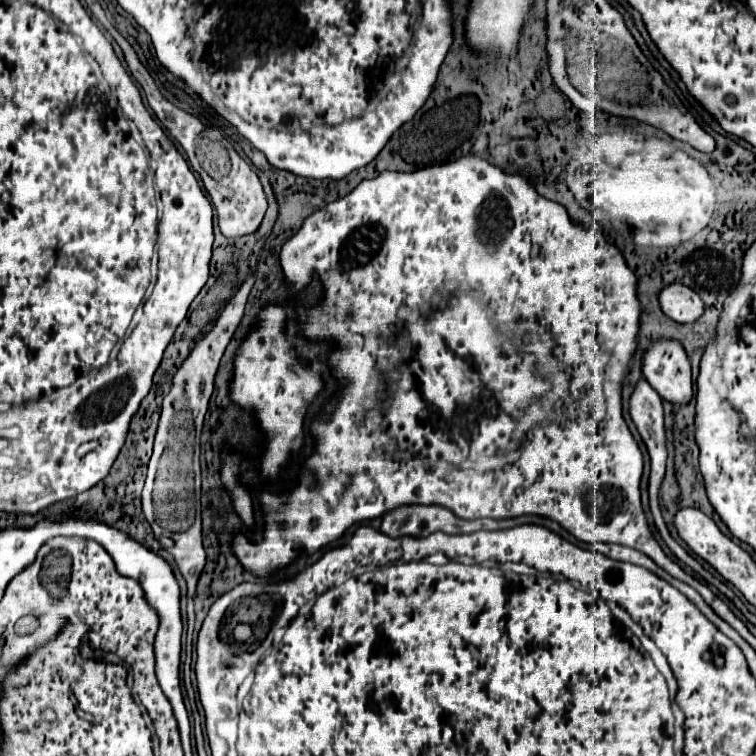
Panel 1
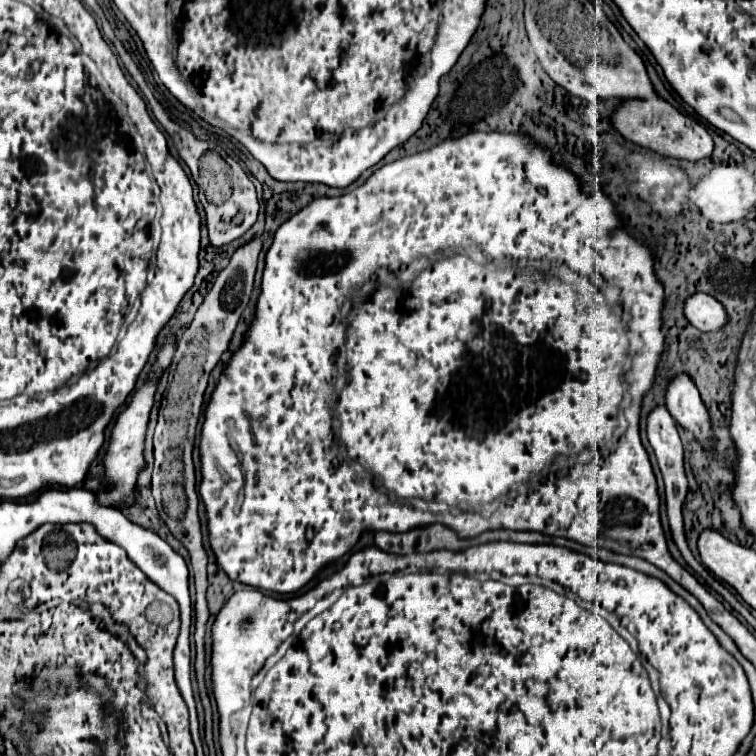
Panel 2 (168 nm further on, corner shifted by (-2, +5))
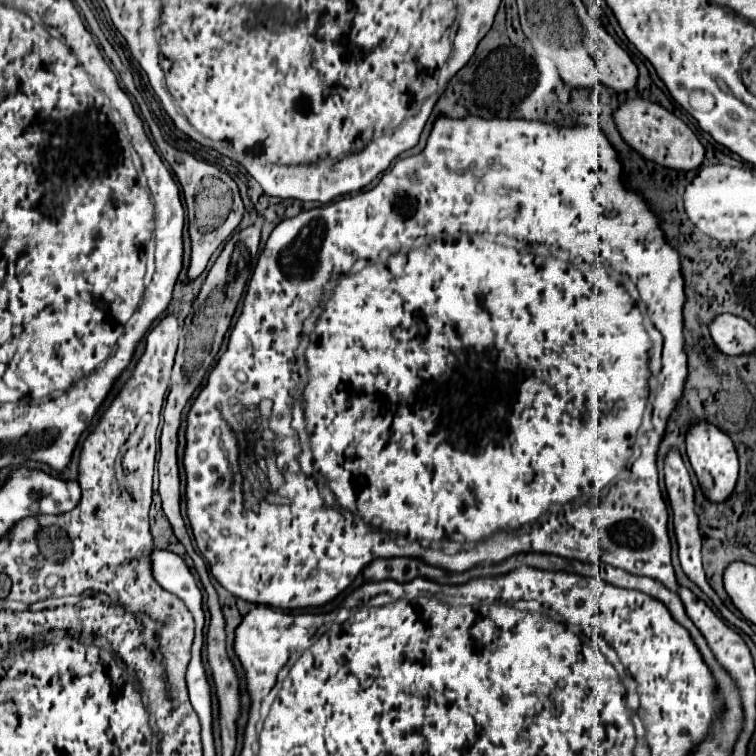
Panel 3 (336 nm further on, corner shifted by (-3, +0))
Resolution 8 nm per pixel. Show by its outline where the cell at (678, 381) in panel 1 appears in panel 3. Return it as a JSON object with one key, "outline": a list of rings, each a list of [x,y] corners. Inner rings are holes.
{"outline":[[[696,421],[686,431],[686,451],[692,463],[692,469],[698,475],[700,487],[704,495],[716,503],[730,497],[730,491],[734,489],[736,477],[738,477],[738,455],[736,449],[726,433],[722,433],[714,423],[708,421]]]}

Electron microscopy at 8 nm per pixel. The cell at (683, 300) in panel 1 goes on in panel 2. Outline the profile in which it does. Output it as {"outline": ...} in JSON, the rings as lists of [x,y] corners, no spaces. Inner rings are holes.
{"outline":[[[693,294],[685,300],[687,320],[701,332],[715,332],[729,320],[725,308],[709,294]]]}

